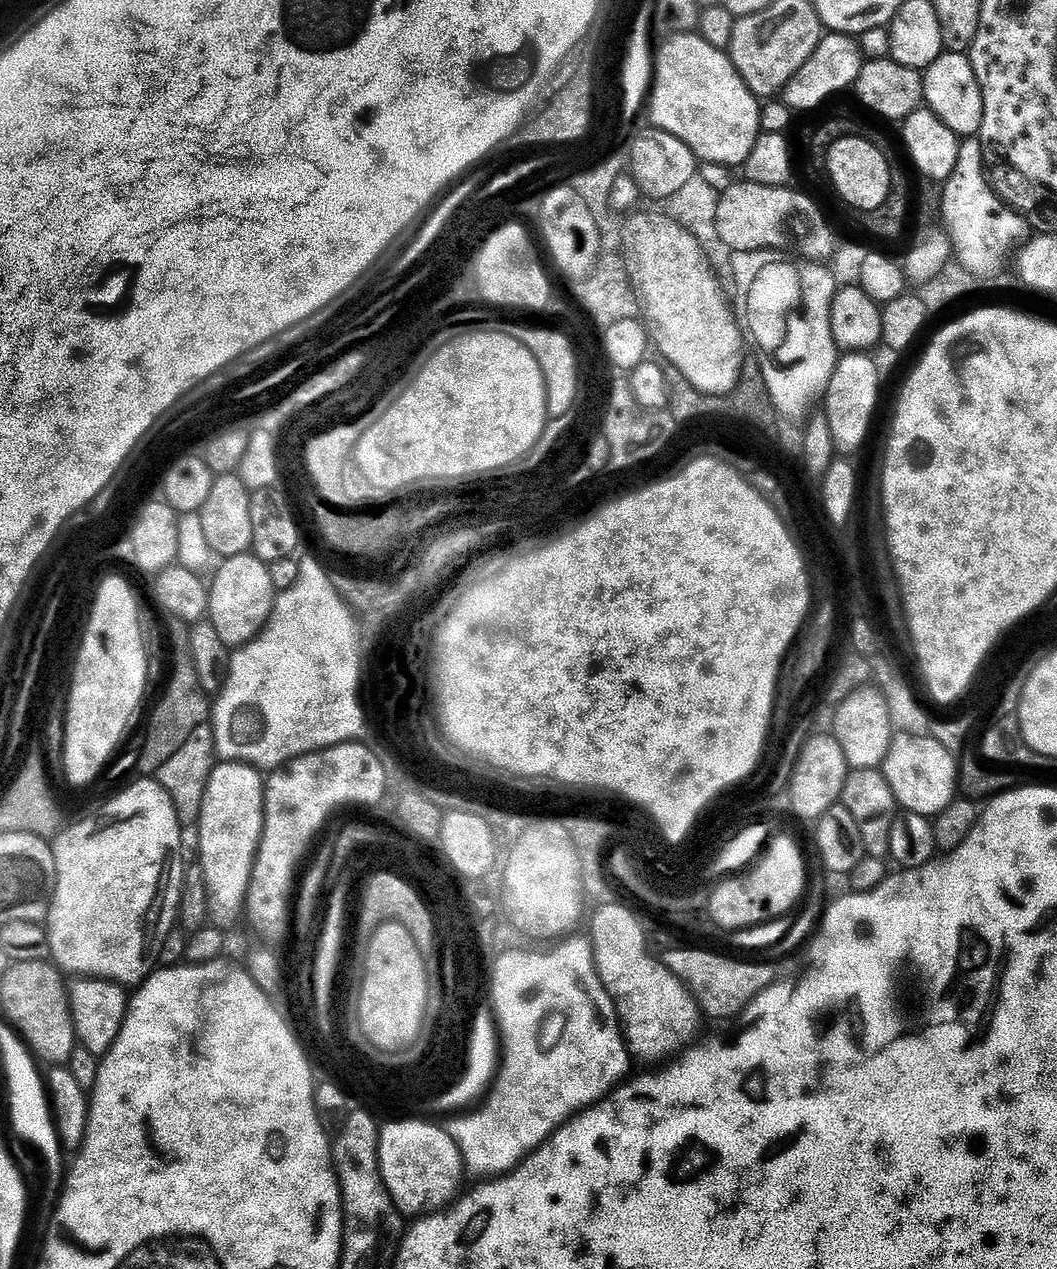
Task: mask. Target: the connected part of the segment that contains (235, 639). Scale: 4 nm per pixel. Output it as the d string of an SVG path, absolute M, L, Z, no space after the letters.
M254 554L230 556L219 561L220 569L208 588L209 608L207 619L218 630L218 638L229 646L243 646L256 639L264 625L272 617L272 607L278 595L274 582L270 582L270 570L263 560Z

